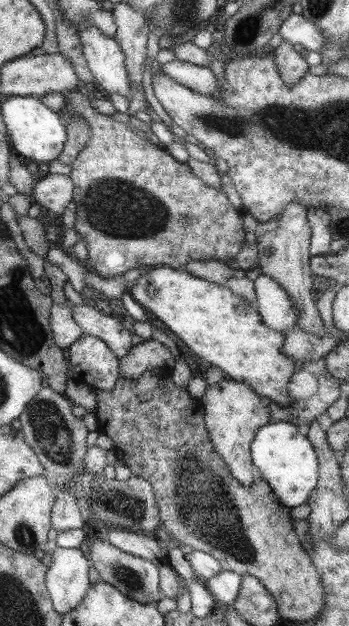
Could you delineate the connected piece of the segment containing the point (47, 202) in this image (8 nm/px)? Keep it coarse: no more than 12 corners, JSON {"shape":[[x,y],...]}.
{"shape":[[45,174],[34,184],[37,205],[61,215],[73,199],[68,175]]}

